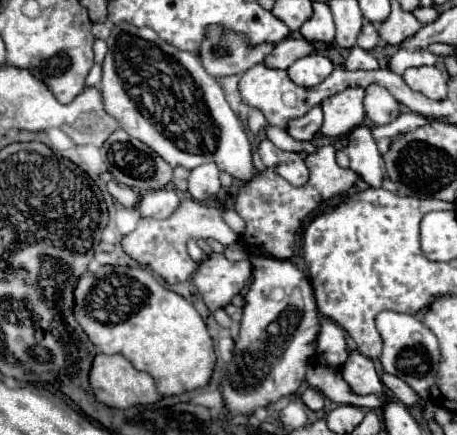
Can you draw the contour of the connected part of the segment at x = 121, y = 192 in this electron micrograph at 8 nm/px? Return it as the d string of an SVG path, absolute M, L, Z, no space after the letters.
M115 180L107 183L108 192L125 207L134 207L138 204L139 198L127 186L118 184Z

